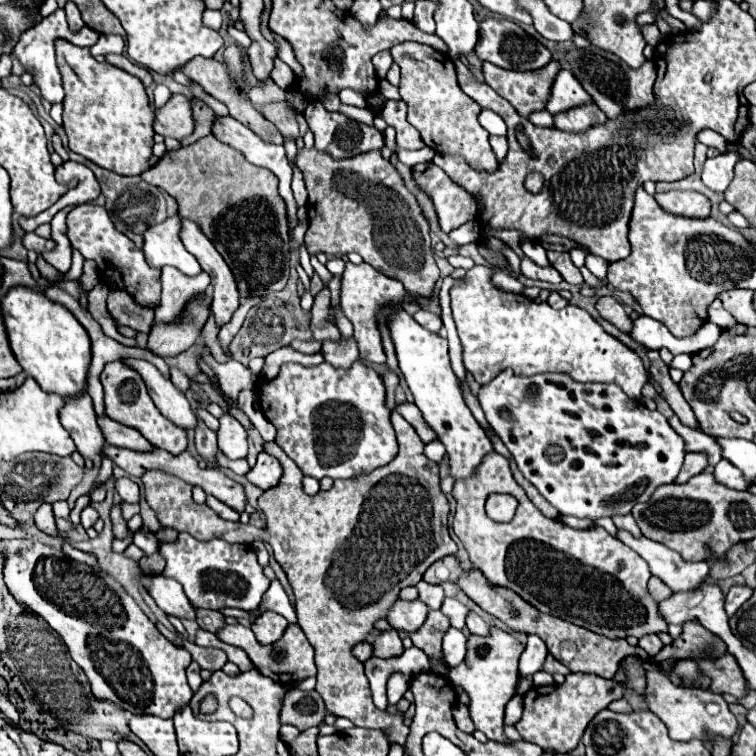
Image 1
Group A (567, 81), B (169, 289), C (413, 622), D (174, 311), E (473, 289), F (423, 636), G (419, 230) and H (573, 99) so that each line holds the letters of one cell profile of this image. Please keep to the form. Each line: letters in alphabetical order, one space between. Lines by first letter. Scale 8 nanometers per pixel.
A H
B D
C
E
F
G

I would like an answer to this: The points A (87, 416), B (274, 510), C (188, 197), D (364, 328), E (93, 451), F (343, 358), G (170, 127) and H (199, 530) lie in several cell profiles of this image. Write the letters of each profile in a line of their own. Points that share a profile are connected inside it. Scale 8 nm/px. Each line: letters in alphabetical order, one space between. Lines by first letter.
A E
B H
C
D
F
G

